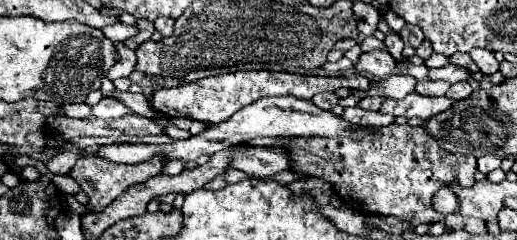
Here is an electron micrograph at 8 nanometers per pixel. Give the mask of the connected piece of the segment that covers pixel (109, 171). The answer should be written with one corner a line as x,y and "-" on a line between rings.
88,155
88,157
82,157
74,163
74,167
70,171
70,177
88,195
86,211
100,213
104,207
108,207
112,203
112,199
120,197
128,187
138,185
138,183
146,183
150,177
156,177
158,173
160,173
160,159
150,159
148,163
140,163
140,165
118,165
118,163
104,161
96,155

